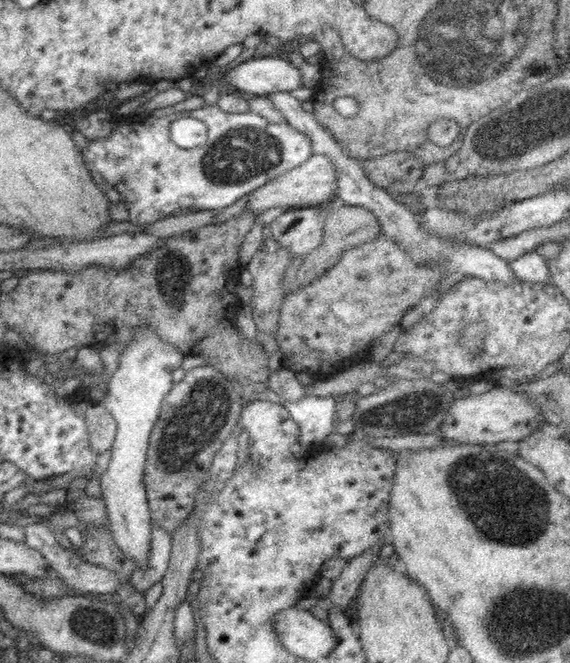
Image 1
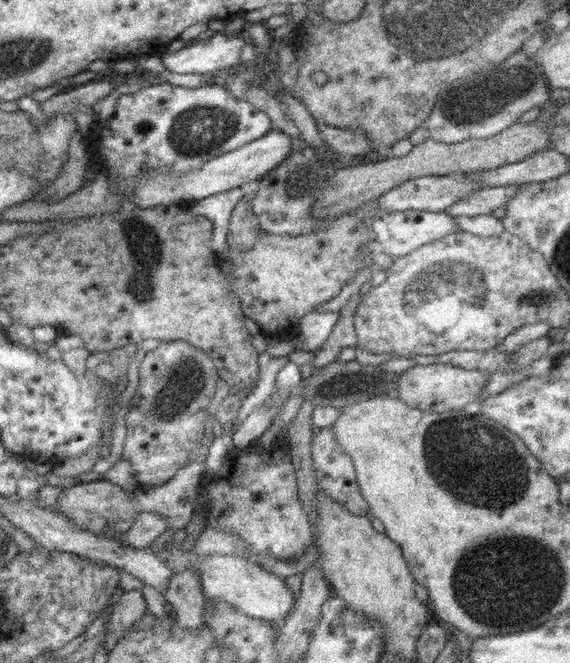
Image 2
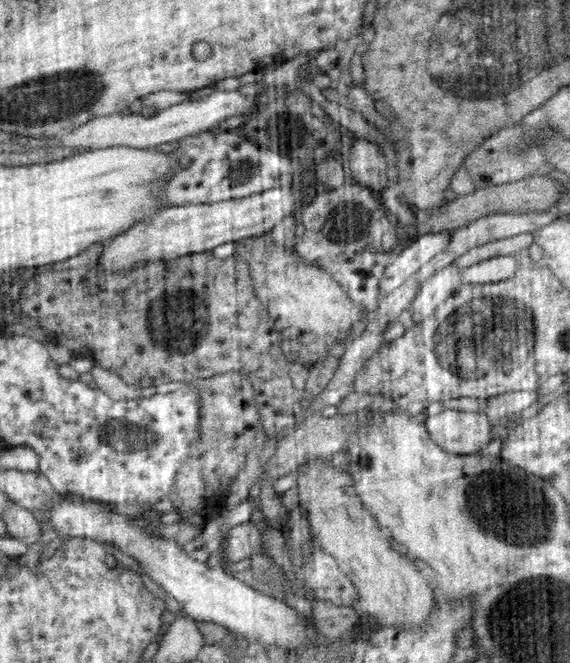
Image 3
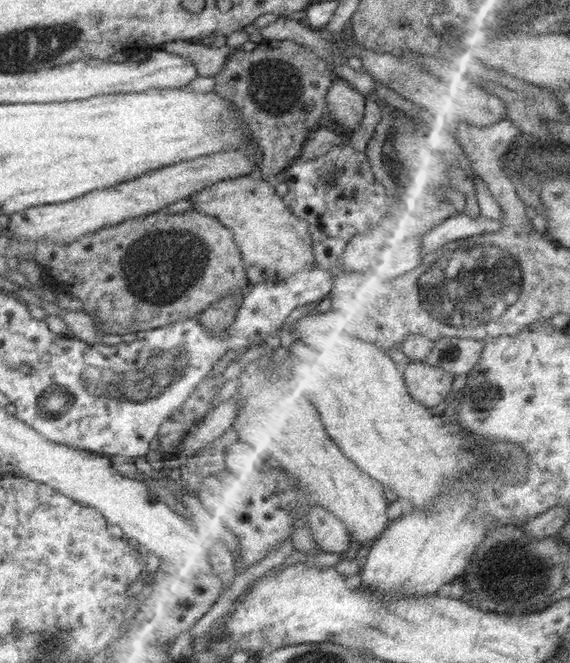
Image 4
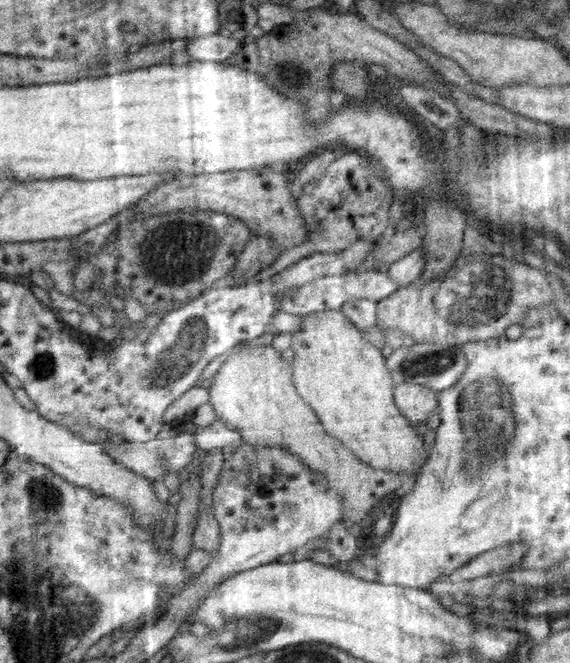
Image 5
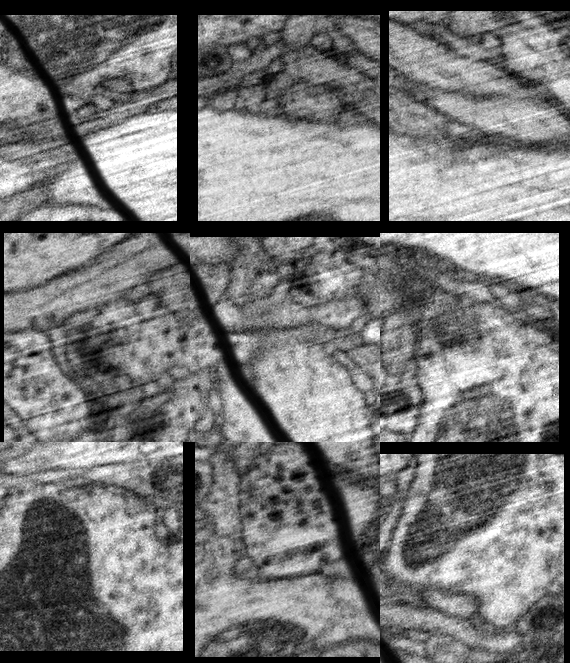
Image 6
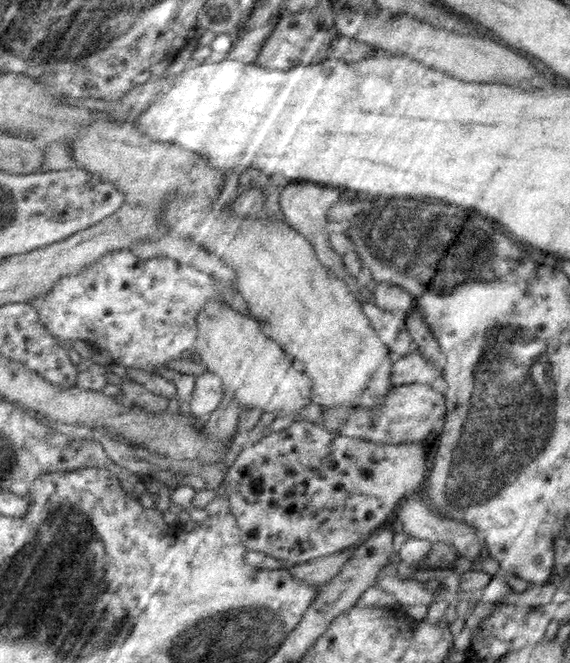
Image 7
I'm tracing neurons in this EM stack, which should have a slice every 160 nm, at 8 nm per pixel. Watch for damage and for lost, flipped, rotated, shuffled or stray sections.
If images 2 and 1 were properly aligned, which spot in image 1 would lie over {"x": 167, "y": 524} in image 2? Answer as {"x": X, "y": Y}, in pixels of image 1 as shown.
{"x": 183, "y": 550}

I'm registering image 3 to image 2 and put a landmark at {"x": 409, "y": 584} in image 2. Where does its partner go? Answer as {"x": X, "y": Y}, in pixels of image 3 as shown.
{"x": 446, "y": 627}

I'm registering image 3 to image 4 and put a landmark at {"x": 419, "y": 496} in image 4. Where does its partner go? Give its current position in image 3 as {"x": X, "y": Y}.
{"x": 441, "y": 550}

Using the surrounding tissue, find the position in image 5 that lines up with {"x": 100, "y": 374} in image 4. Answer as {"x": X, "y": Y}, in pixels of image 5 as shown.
{"x": 107, "y": 361}

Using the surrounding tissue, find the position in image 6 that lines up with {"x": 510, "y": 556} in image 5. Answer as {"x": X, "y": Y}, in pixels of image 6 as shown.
{"x": 505, "y": 591}

